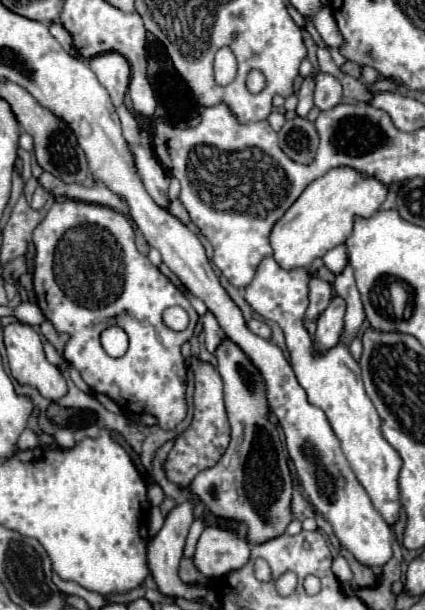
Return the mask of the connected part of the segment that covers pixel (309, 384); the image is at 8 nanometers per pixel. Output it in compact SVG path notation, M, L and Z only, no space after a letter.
M263 258L253 282L245 288L243 296L255 312L259 312L263 318L277 322L283 328L287 348L291 354L291 366L297 376L297 382L307 392L307 400L327 414L329 424L335 436L339 438L345 458L351 470L355 472L357 480L367 490L373 506L383 516L383 520L389 526L395 526L401 512L401 500L399 500L399 470L403 464L401 456L381 436L379 428L381 420L377 416L373 402L365 394L361 368L353 360L349 350L343 348L343 344L337 344L335 348L331 348L331 352L327 352L327 356L319 356L311 348L311 338L305 330L307 284L309 284L309 274L305 268L299 268L295 272L283 272L283 268L275 264L275 260Z

